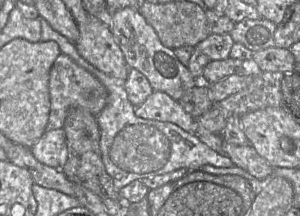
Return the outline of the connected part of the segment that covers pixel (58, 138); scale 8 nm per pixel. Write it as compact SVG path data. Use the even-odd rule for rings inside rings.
M63 128L46 130L30 148L33 156L41 163L55 169L65 164L66 134Z

